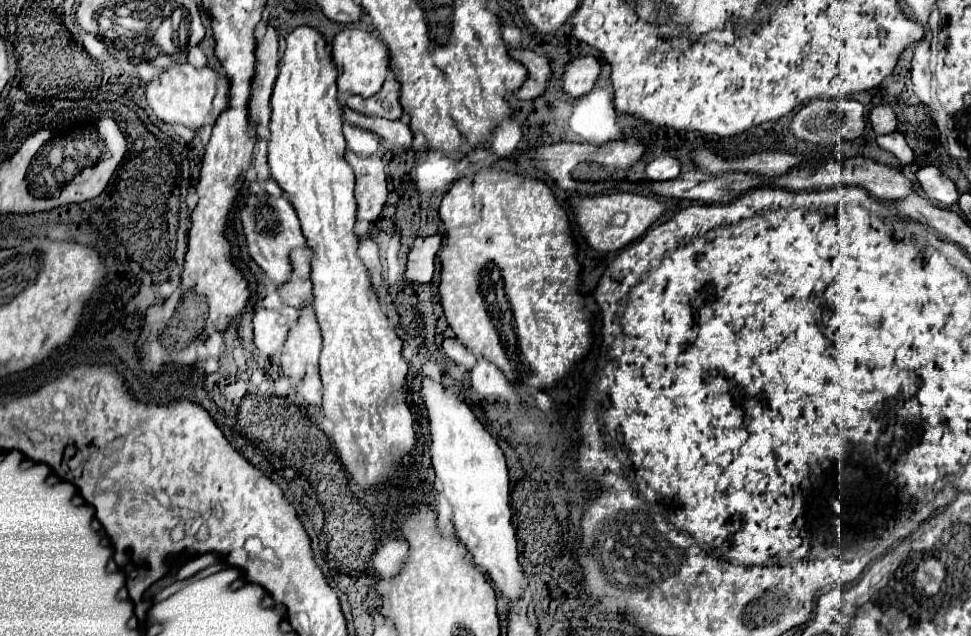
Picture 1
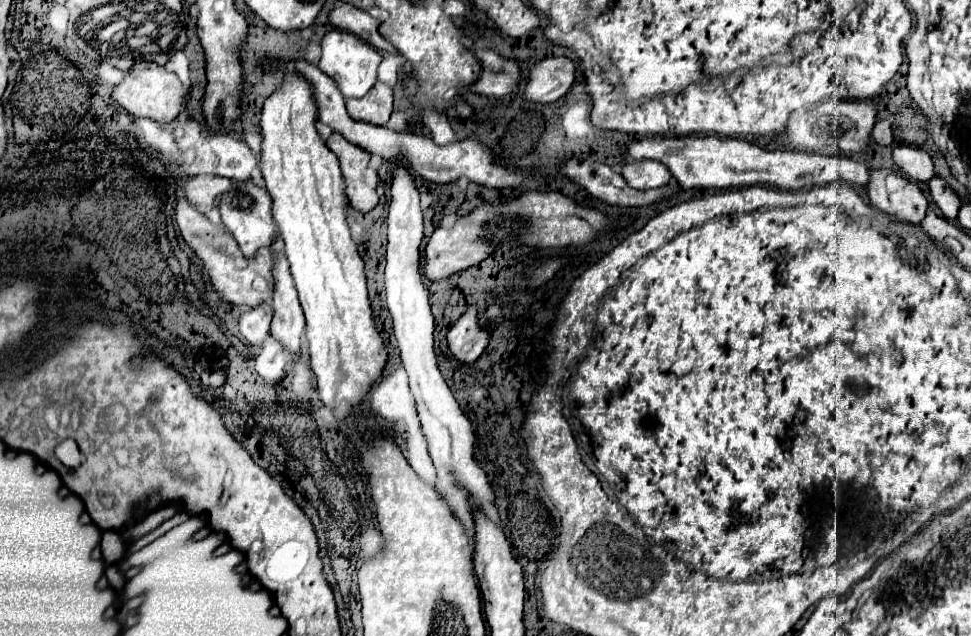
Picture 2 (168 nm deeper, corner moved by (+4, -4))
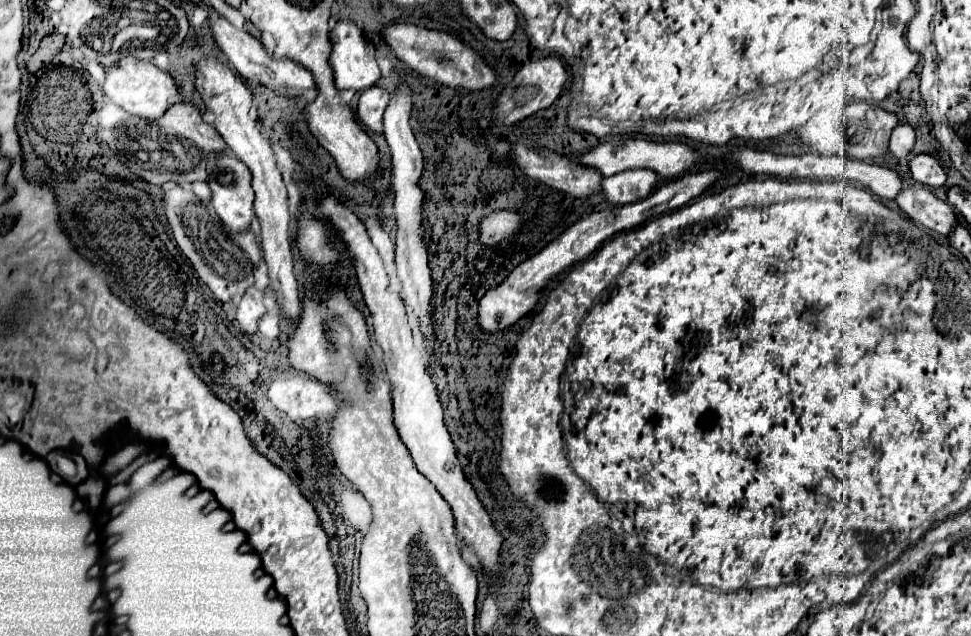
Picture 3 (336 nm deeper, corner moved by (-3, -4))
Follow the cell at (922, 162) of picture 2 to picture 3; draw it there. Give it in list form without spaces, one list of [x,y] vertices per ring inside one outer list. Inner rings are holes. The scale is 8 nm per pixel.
[[[918,153],[910,159],[910,173],[912,179],[922,183],[924,187],[940,187],[946,181],[946,173],[940,167],[940,163],[928,155],[928,153]]]

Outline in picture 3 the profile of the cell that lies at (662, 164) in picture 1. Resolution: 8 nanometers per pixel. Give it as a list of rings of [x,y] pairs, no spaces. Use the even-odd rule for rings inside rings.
[[[630,169],[616,175],[610,175],[602,181],[604,199],[614,205],[634,203],[646,199],[658,183],[658,173],[652,169]]]

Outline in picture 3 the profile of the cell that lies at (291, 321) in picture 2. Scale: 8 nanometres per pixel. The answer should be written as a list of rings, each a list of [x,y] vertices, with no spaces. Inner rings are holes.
[[[202,59],[196,63],[196,87],[206,103],[206,109],[214,113],[214,127],[224,137],[228,147],[250,167],[252,185],[256,191],[256,213],[262,225],[262,253],[268,265],[268,289],[272,291],[280,311],[290,323],[300,319],[302,299],[298,291],[298,279],[294,275],[294,255],[290,245],[290,211],[288,211],[288,193],[282,181],[282,173],[276,167],[270,141],[262,135],[258,119],[252,115],[252,93],[246,89],[244,81],[224,63],[222,59]]]

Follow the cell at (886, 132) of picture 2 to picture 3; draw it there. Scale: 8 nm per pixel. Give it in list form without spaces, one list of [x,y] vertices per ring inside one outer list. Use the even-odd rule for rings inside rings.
[[[896,125],[890,135],[890,153],[898,159],[906,157],[914,147],[914,129],[910,125]]]

